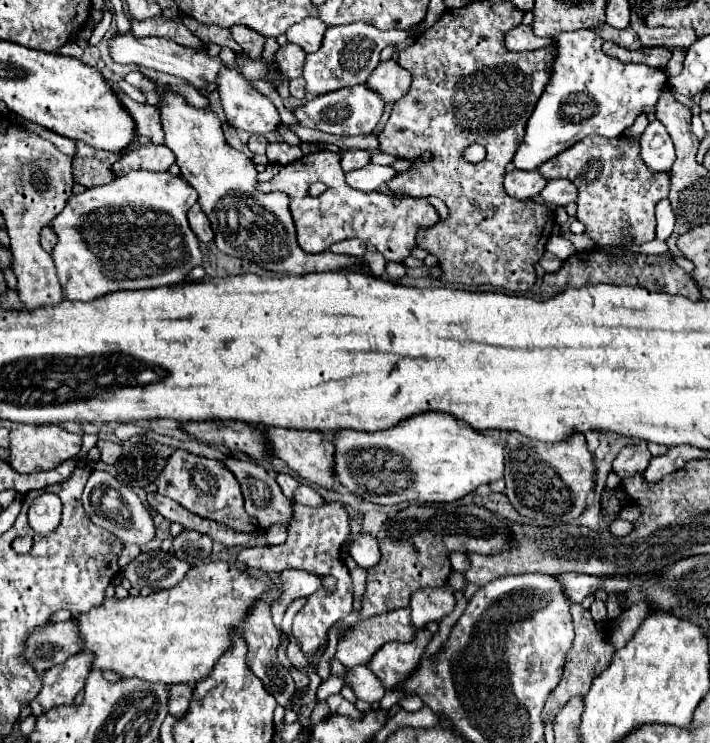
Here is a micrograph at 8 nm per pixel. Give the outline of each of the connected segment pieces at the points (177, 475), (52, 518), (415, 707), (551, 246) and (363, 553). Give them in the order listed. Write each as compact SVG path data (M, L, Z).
M176 450L168 458L168 466L164 468L164 472L160 474L160 478L156 482L158 482L158 492L162 496L172 498L180 506L184 506L186 510L190 510L202 518L226 524L226 526L240 530L240 532L246 532L246 534L252 534L258 528L256 518L248 516L244 510L238 480L232 476L232 472L228 472L216 460L202 458L202 456L190 454L186 450Z
M54 492L40 494L30 510L28 510L28 522L38 534L52 532L60 524L62 514L62 502Z
M406 696L399 702L399 706L407 712L417 712L424 703L419 696Z
M552 236L552 238L548 240L548 244L546 244L546 250L552 252L554 256L558 256L560 260L566 260L568 256L572 256L572 254L576 252L574 246L572 246L572 242L566 240L564 236Z
M354 536L350 556L362 568L376 566L376 562L380 562L380 550L376 546L376 538L374 536Z

